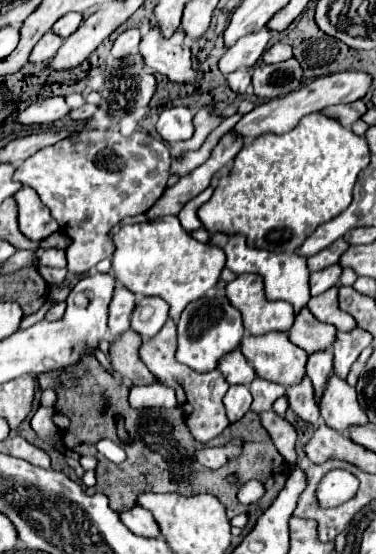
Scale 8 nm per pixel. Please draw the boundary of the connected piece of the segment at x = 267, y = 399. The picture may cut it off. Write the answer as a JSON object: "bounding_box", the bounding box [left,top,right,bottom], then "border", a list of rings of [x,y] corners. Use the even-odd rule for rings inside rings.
{"bounding_box":[251,378,285,412],"border":[[[255,378],[251,384],[251,394],[253,394],[253,404],[251,410],[253,412],[263,412],[263,410],[271,410],[273,402],[285,394],[283,386],[275,386],[275,382],[267,382],[263,378]]]}

